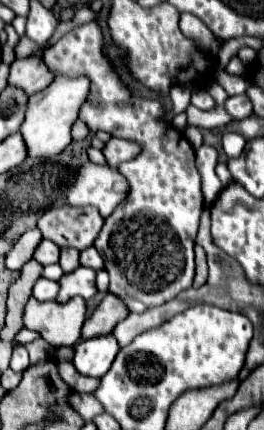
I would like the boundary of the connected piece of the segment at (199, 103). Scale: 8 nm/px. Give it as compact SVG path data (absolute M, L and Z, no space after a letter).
M202 89L202 91L194 91L192 93L192 105L194 107L198 107L198 109L202 109L202 111L212 111L214 107L216 107L216 103L214 103L214 99Z

